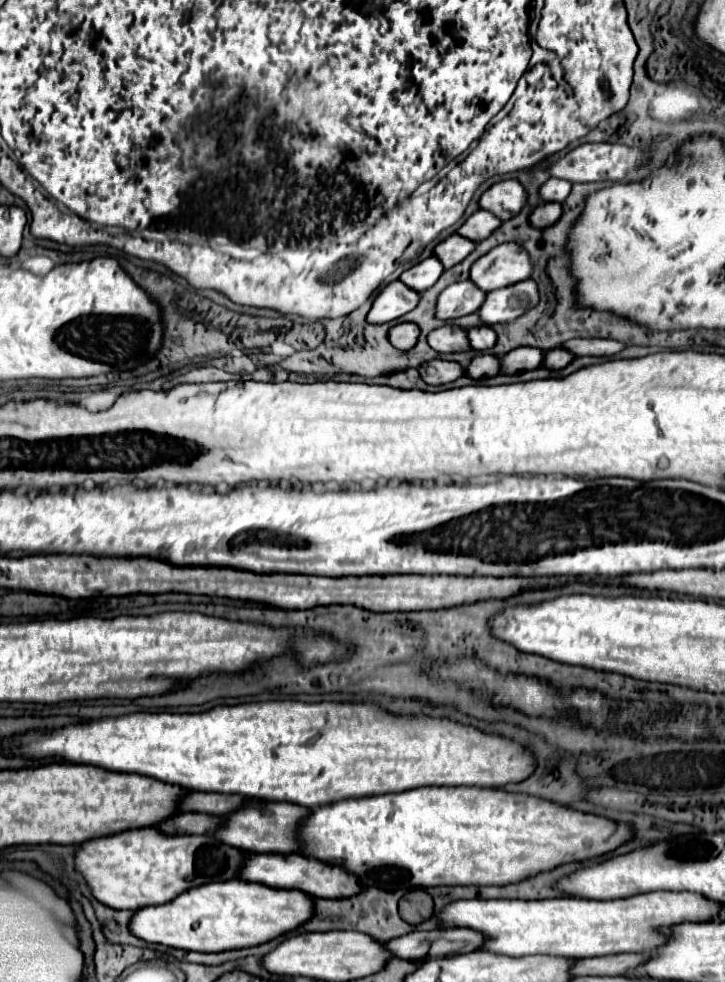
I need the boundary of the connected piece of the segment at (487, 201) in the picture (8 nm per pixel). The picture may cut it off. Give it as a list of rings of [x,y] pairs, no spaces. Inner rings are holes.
[[[504,180],[482,194],[480,208],[496,214],[500,220],[510,220],[526,206],[526,196],[526,188],[518,180]]]

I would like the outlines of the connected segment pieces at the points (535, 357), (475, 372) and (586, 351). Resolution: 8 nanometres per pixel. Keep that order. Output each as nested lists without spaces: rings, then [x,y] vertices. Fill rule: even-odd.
[[[516,348],[512,352],[508,352],[506,356],[502,356],[502,374],[516,374],[516,372],[524,372],[524,370],[536,370],[540,368],[544,362],[544,352],[536,350],[536,348]]]
[[[482,354],[482,356],[476,356],[470,366],[466,368],[466,376],[470,378],[492,378],[492,376],[498,376],[502,370],[500,366],[500,358],[492,356],[492,354]]]
[[[576,338],[564,344],[574,356],[614,356],[626,348],[624,342],[616,340],[600,340],[600,338]]]

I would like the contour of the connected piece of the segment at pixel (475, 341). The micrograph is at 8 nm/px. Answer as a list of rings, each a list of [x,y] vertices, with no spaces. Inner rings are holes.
[[[478,326],[468,330],[470,346],[474,350],[490,350],[496,344],[496,332],[490,326]]]

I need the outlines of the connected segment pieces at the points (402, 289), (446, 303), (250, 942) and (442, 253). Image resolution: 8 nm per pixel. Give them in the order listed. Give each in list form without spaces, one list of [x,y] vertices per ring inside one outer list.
[[[400,280],[390,282],[382,288],[382,292],[376,296],[372,310],[368,312],[368,322],[372,324],[384,324],[390,320],[396,320],[410,310],[414,310],[420,302],[420,294],[416,290],[410,290]]]
[[[472,280],[450,284],[440,296],[436,306],[436,318],[452,320],[476,312],[486,298],[486,292],[480,290]]]
[[[246,880],[212,882],[194,886],[166,904],[136,910],[128,922],[128,930],[148,944],[196,952],[224,952],[258,946],[304,924],[312,916],[310,900],[300,890],[278,890]]]
[[[452,234],[434,248],[434,256],[440,258],[444,268],[452,268],[460,264],[472,250],[476,250],[476,246],[478,242],[472,242],[470,238],[464,238],[460,234]]]

